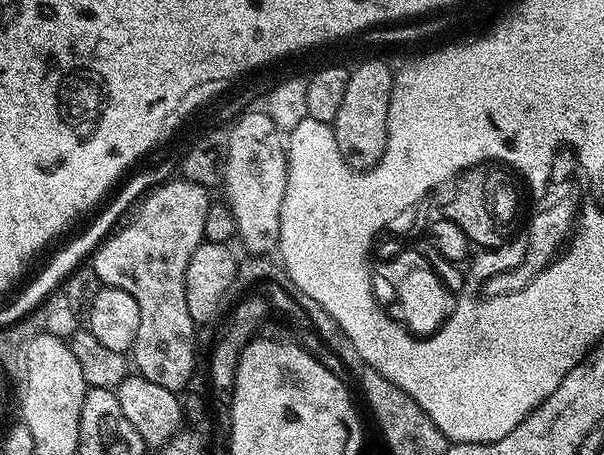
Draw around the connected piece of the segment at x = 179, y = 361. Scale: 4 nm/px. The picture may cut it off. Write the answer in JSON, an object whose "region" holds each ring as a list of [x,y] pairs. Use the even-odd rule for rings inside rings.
{"region":[[[164,180],[138,202],[137,208],[130,214],[131,222],[128,225],[120,224],[93,254],[93,268],[100,286],[129,291],[129,295],[137,299],[137,311],[141,311],[141,327],[137,327],[133,365],[134,368],[135,365],[139,368],[136,369],[138,376],[149,379],[149,383],[157,383],[157,387],[165,387],[174,394],[186,390],[195,373],[197,326],[185,303],[185,271],[189,267],[189,259],[193,259],[193,251],[197,251],[197,247],[205,240],[205,215],[209,208],[207,193],[204,186],[192,181]]]}

